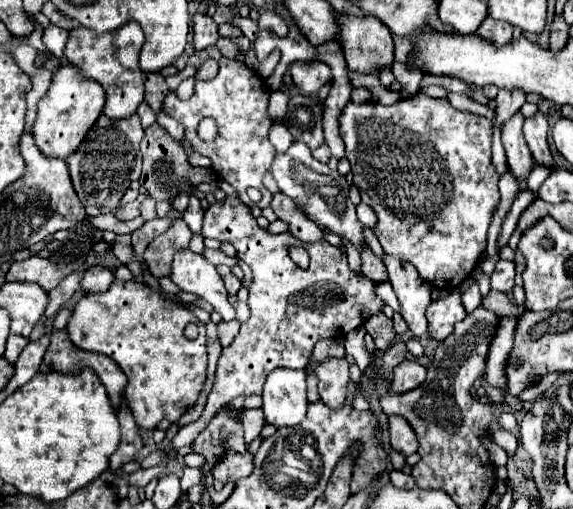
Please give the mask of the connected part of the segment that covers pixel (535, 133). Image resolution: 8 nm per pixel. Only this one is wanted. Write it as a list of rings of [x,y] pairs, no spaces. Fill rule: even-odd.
[[[537,113],[535,117],[525,119],[523,135],[525,135],[525,141],[527,141],[529,149],[531,149],[535,165],[553,167],[555,161],[553,161],[549,145],[547,145],[547,131],[549,131],[549,121],[547,121],[545,115]]]

